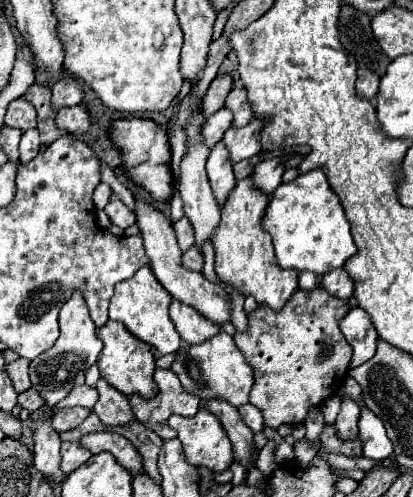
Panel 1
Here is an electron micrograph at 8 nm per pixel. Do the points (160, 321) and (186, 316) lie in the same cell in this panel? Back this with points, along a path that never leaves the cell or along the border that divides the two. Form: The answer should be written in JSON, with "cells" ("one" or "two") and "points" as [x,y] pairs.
{"cells":"two","points":[[174,300],[170,306],[170,316],[184,344]]}

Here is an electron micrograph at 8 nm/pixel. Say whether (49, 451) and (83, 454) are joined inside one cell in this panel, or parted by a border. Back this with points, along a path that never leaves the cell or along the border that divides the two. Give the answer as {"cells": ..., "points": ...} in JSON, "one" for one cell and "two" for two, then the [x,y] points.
{"cells":"two","points":[[62,442],[60,444],[60,468],[64,471],[64,474],[67,474],[68,476]]}

